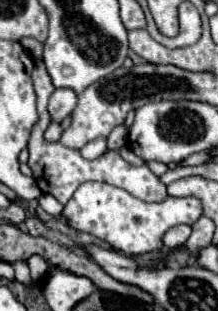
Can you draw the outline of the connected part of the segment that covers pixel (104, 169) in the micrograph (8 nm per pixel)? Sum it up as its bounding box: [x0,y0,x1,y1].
[27,61,169,203]

